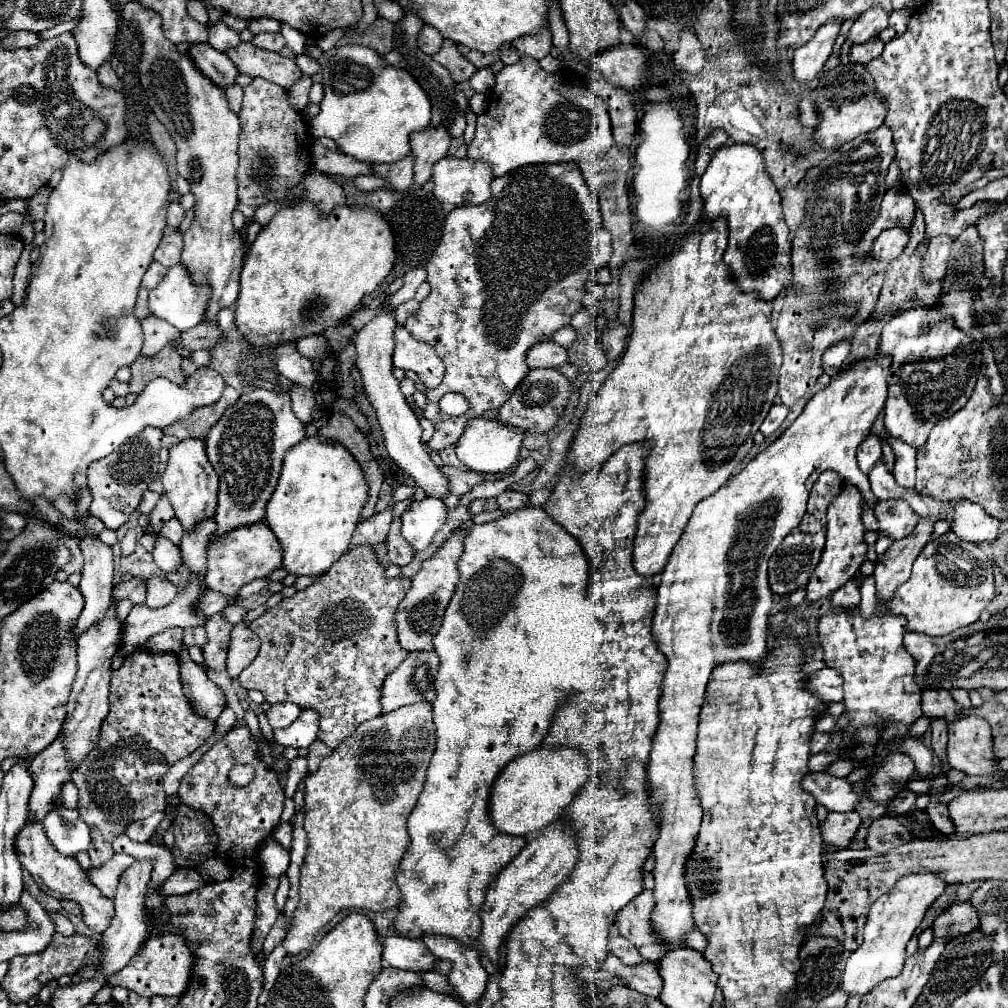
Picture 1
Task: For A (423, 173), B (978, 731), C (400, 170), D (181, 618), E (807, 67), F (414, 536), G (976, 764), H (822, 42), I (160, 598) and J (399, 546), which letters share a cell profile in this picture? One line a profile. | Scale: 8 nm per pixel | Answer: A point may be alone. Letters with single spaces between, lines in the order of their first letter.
A
B G
C
D
E H
F
I
J

